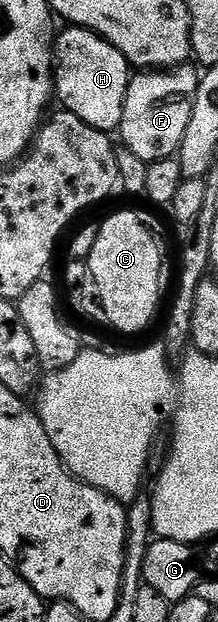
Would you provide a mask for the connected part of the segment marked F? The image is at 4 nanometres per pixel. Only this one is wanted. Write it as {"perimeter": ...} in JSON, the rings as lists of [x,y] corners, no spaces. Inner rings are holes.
{"perimeter":[[[191,66],[143,70],[131,77],[117,136],[122,147],[133,150],[133,154],[147,165],[175,156],[179,151],[193,114],[193,102],[201,79],[200,73],[194,70]]]}

